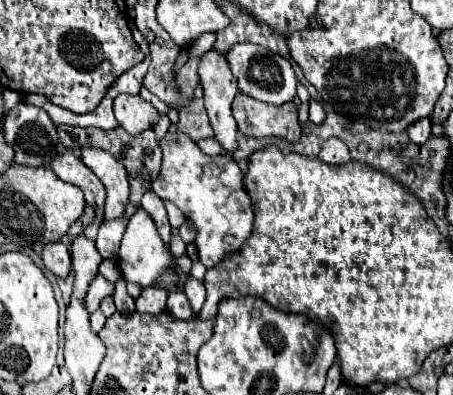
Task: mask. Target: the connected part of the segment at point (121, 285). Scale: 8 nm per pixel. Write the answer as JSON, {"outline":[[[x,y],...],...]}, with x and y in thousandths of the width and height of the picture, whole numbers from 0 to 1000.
{"outline":[[[263,711],[263,716],[258,716],[254,742],[249,742],[249,757],[254,757],[258,787],[298,787],[294,752],[285,752],[280,737],[276,737],[276,711]]]}

